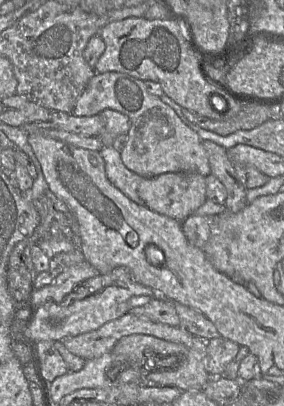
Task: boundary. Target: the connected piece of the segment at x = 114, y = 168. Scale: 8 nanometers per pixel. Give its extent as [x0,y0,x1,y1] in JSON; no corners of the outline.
[99,146,145,206]

